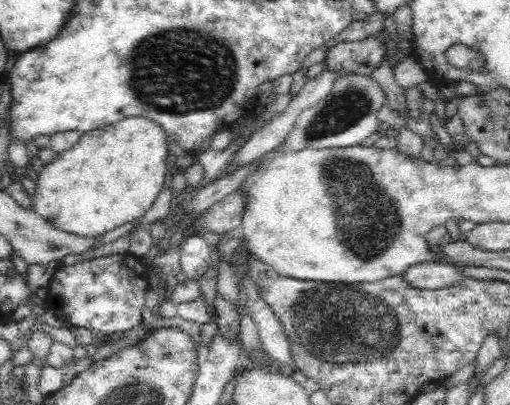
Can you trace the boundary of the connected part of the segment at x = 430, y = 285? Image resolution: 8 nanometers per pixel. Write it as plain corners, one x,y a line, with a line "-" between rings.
424,262
411,265
402,275
408,286
420,290
436,290
448,285
455,285
467,278
455,266
444,262

